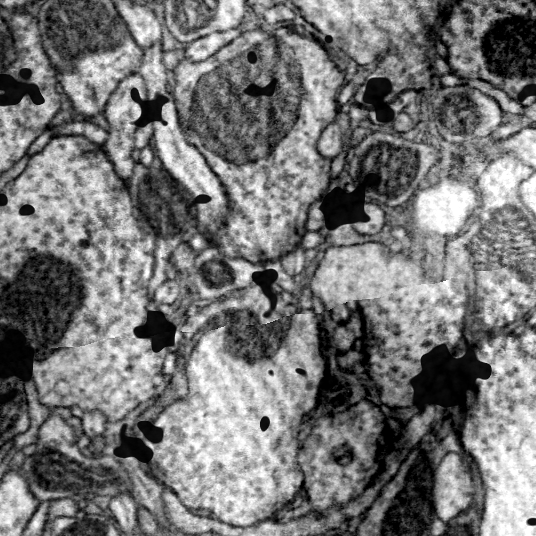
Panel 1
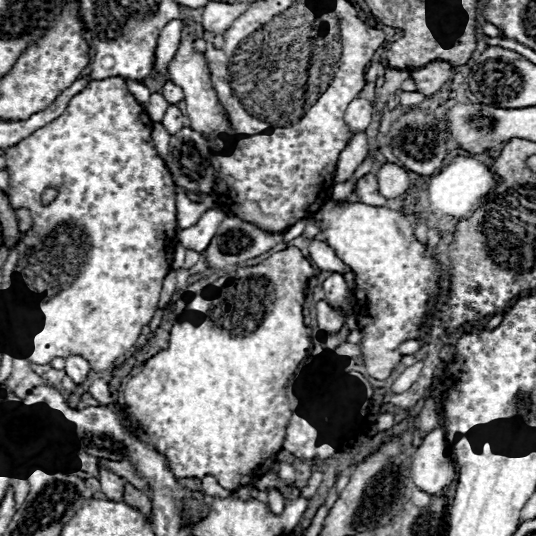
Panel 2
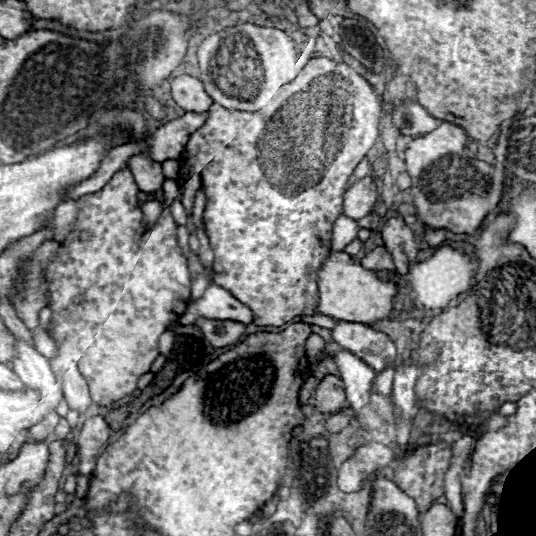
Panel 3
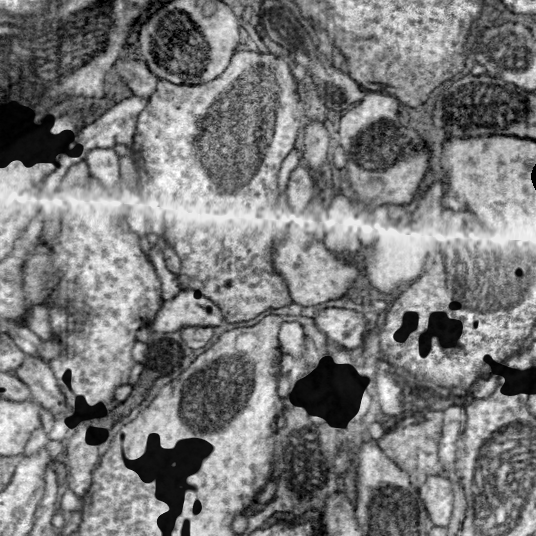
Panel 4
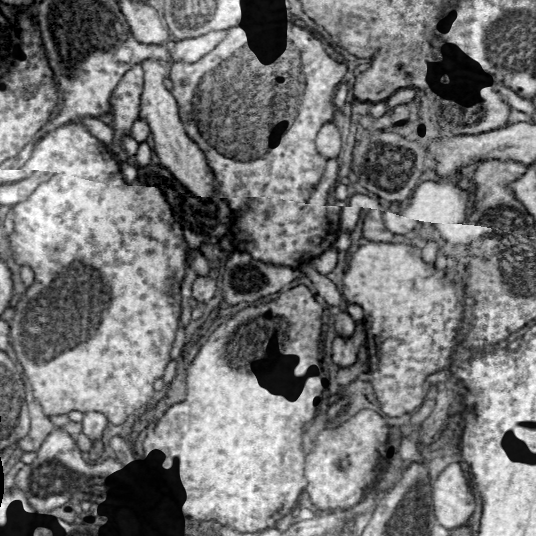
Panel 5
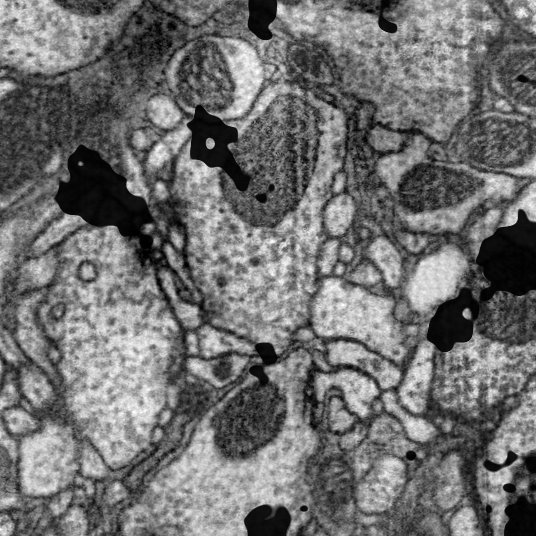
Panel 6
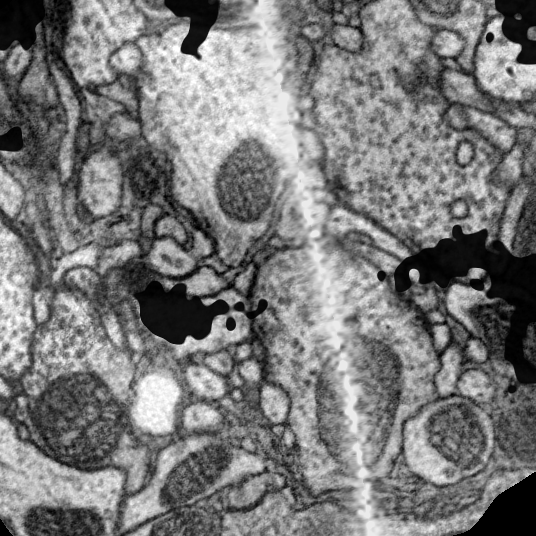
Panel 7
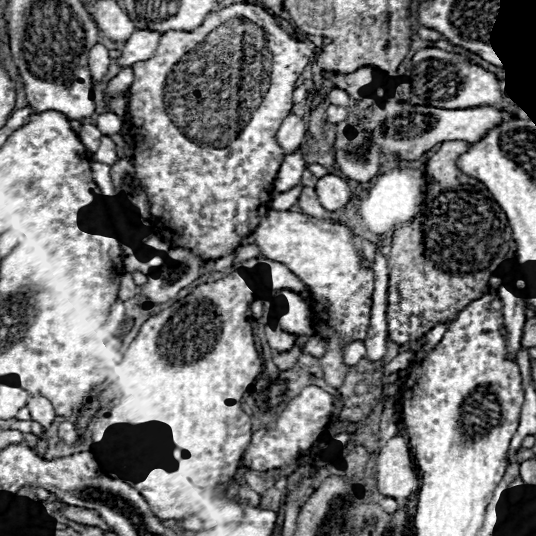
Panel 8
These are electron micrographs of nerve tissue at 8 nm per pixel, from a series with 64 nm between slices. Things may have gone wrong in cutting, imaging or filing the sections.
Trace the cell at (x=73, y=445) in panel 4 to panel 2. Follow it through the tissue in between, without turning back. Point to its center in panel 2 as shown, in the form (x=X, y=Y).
(x=100, y=389)

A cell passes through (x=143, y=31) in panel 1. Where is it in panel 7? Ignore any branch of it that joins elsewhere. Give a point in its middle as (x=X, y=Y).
(x=476, y=385)

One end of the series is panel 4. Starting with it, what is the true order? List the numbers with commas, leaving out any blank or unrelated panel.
4, 3, 6, 7, 8, 2, 5, 1

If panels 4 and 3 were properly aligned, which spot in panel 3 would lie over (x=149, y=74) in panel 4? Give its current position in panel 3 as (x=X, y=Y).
(x=205, y=97)

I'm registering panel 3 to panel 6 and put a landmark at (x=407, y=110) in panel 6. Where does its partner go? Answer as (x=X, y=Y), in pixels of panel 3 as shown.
(x=447, y=102)

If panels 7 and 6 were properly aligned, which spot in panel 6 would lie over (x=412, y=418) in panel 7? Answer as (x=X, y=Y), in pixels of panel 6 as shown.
(x=233, y=112)

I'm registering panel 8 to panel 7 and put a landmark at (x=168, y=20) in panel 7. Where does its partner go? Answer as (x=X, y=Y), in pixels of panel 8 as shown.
(x=174, y=530)

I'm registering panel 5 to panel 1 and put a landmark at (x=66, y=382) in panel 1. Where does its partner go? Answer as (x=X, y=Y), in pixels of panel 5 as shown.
(x=67, y=389)

